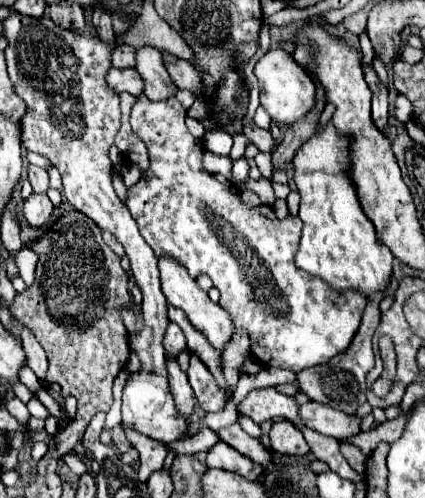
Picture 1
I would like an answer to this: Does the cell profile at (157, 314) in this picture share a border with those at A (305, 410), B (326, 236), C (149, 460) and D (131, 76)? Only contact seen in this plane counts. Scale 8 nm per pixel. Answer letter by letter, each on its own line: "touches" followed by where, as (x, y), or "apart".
A: apart
B: apart
C: touches (146, 435)
D: touches (107, 83)

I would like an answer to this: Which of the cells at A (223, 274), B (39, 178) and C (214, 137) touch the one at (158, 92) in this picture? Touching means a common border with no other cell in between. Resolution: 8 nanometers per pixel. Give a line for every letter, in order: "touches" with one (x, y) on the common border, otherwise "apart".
A: touches (156, 100)
B: apart
C: apart

